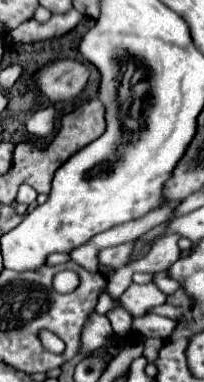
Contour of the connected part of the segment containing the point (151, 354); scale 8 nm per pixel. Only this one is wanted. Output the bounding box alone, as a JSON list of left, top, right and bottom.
[143,337,164,363]

